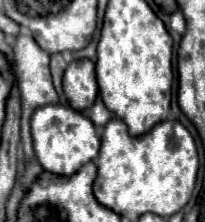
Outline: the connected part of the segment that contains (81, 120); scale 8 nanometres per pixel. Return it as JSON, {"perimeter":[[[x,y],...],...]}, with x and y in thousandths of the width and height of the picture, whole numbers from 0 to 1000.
{"perimeter":[[[224,468],[176,486],[146,532],[146,586],[185,730],[215,766],[273,775],[283,793],[341,793],[478,703],[488,622],[468,604],[468,568],[429,523],[332,468]]]}

